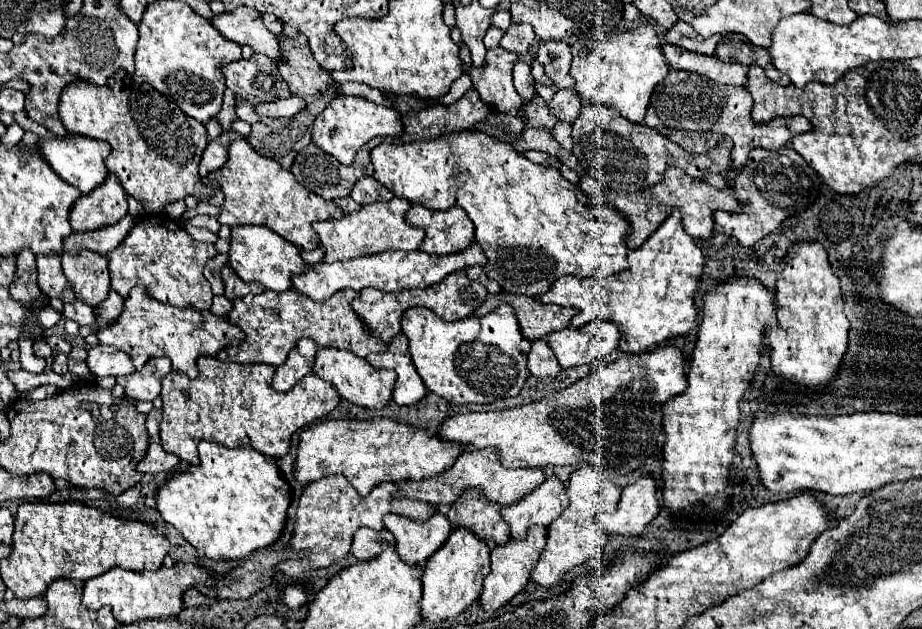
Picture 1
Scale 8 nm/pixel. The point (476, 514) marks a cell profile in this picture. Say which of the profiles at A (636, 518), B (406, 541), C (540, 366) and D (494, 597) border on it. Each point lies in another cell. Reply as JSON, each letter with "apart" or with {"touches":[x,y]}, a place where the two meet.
{"A":"apart","B":{"touches":[447,521]},"C":"apart","D":{"touches":[500,545]}}

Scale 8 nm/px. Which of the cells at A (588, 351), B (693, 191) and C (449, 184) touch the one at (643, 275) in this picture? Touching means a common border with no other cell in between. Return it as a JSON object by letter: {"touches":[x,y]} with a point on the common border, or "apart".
{"A":{"touches":[612,322]},"B":{"touches":[661,224]},"C":{"touches":[588,277]}}

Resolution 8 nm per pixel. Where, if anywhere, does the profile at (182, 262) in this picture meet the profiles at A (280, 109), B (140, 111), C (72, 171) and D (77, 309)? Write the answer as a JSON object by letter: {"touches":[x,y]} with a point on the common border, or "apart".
{"A":"apart","B":{"touches":[154,213]},"C":"apart","D":"apart"}

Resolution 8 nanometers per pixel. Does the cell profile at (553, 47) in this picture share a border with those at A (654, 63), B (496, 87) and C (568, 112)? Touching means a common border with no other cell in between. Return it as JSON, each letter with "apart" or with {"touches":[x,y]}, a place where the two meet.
{"A":{"touches":[570,67]},"B":"apart","C":{"touches":[563,88]}}

